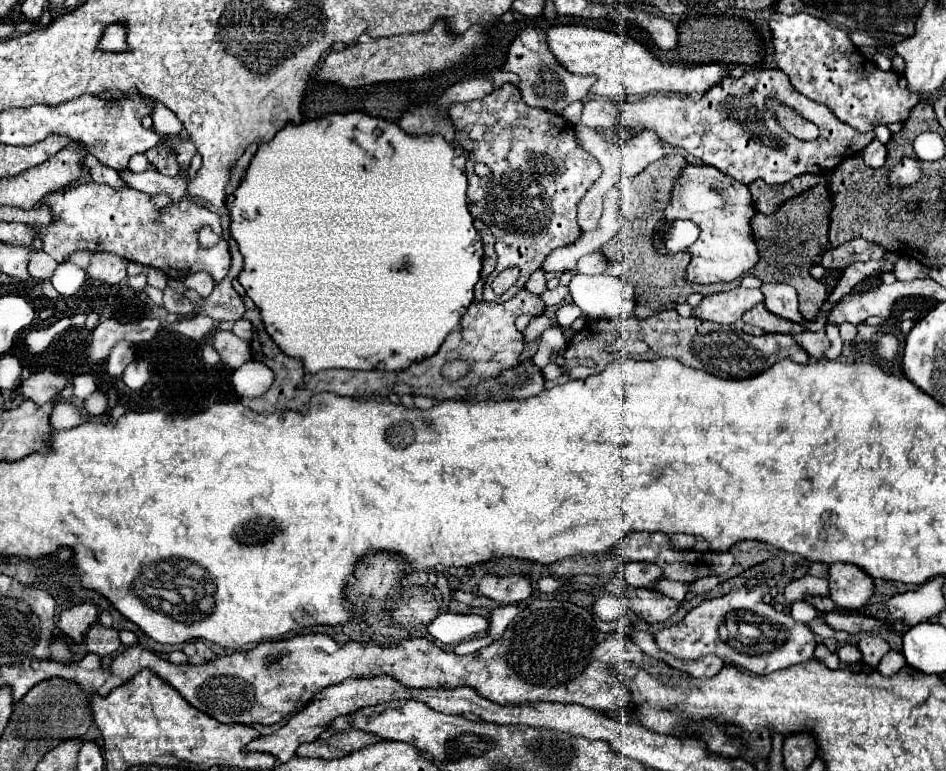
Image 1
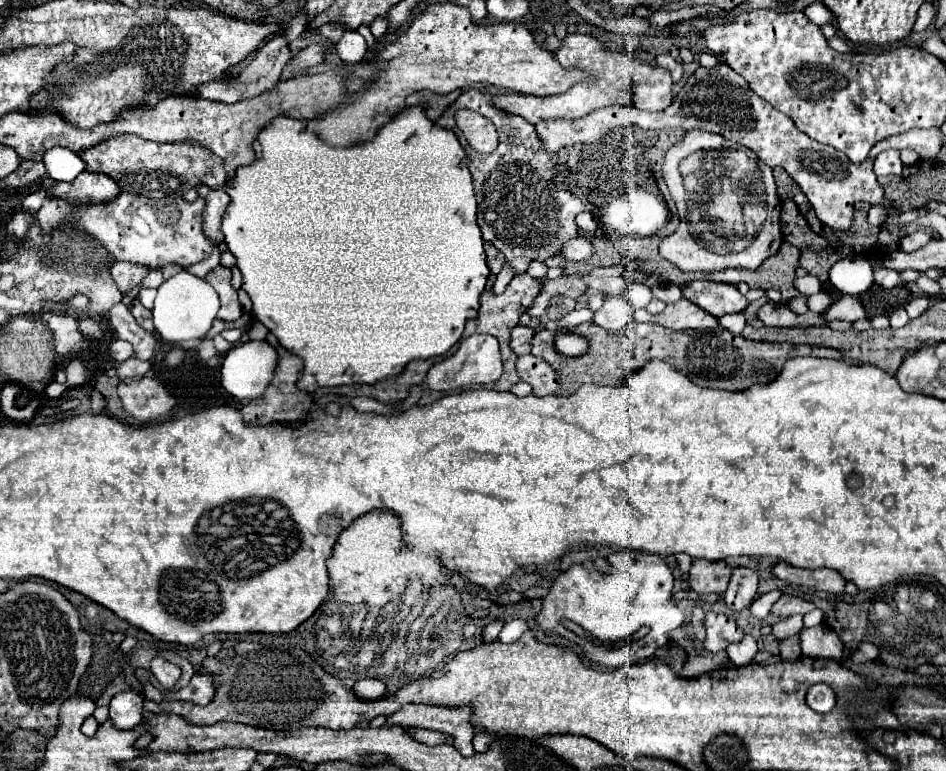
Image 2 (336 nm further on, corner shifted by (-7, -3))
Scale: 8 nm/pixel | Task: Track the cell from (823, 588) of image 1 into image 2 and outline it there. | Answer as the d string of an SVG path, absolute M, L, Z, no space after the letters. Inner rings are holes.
M782 594L780 600L772 606L772 612L778 614L780 618L788 618L792 614L806 614L810 610L814 610L816 606L812 602L806 602L798 596L788 596L788 594Z

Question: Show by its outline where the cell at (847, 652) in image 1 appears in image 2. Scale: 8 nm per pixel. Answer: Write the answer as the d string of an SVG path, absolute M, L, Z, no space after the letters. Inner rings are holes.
M824 624L812 626L812 628L802 628L800 646L802 646L802 654L810 656L810 658L840 660L842 650L844 650L840 636Z

